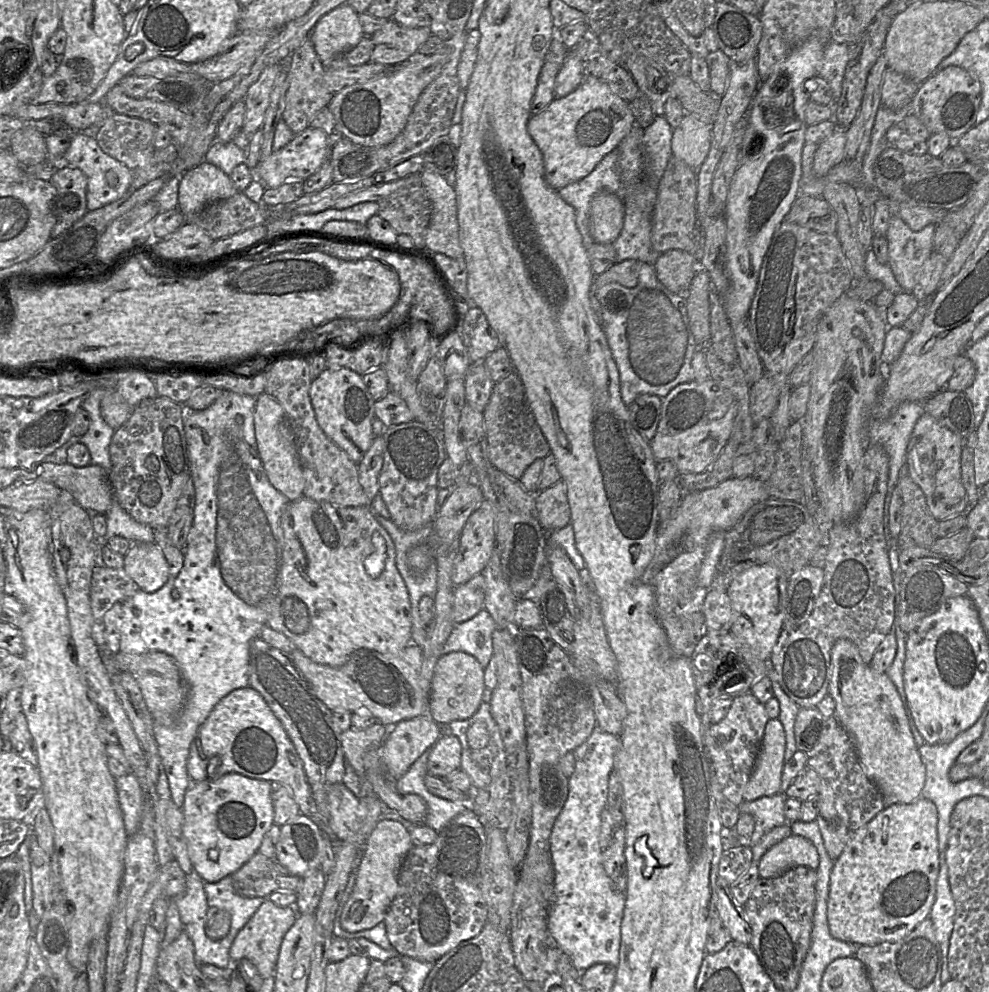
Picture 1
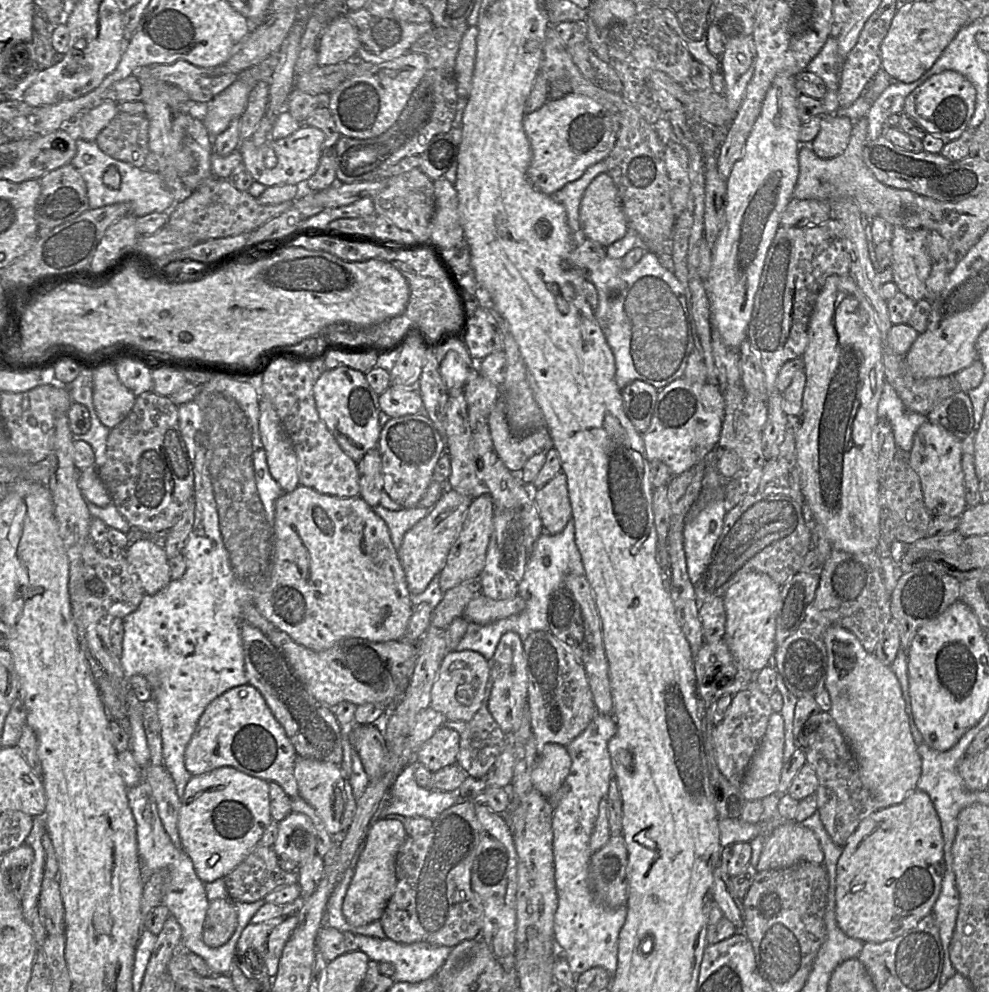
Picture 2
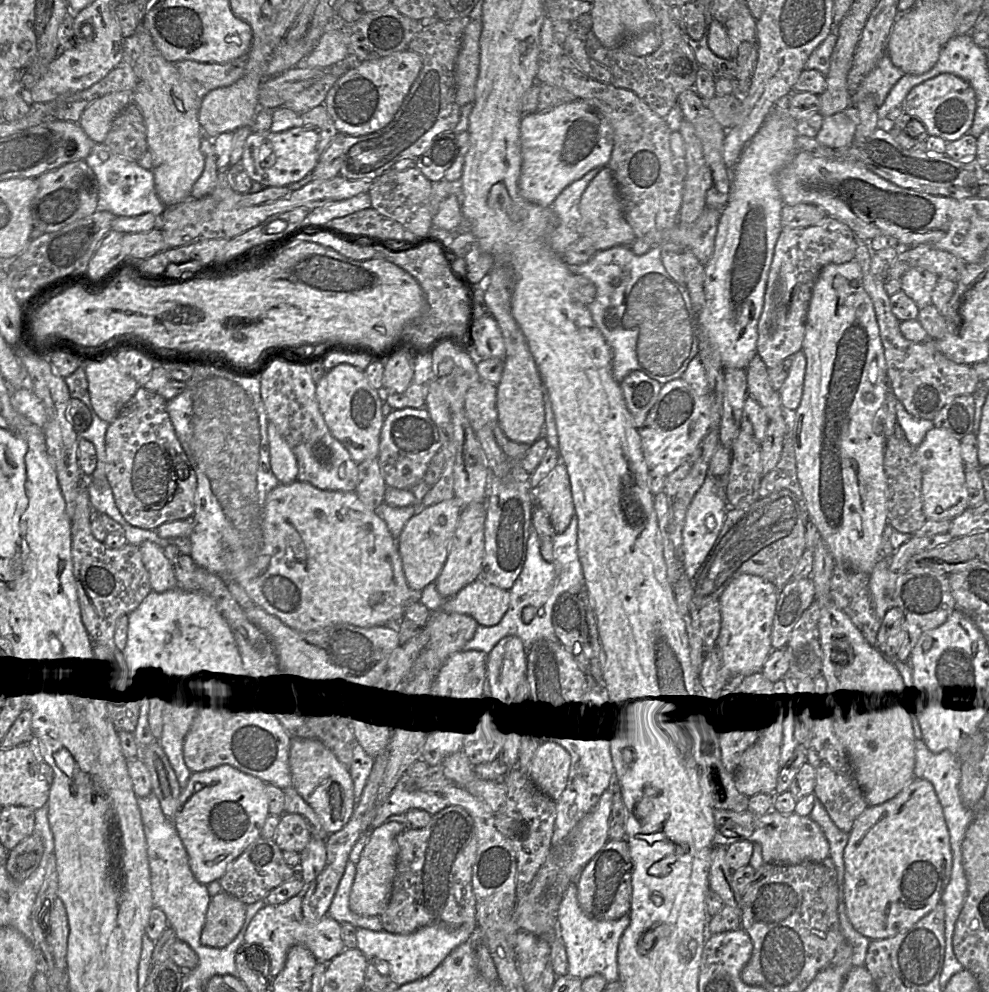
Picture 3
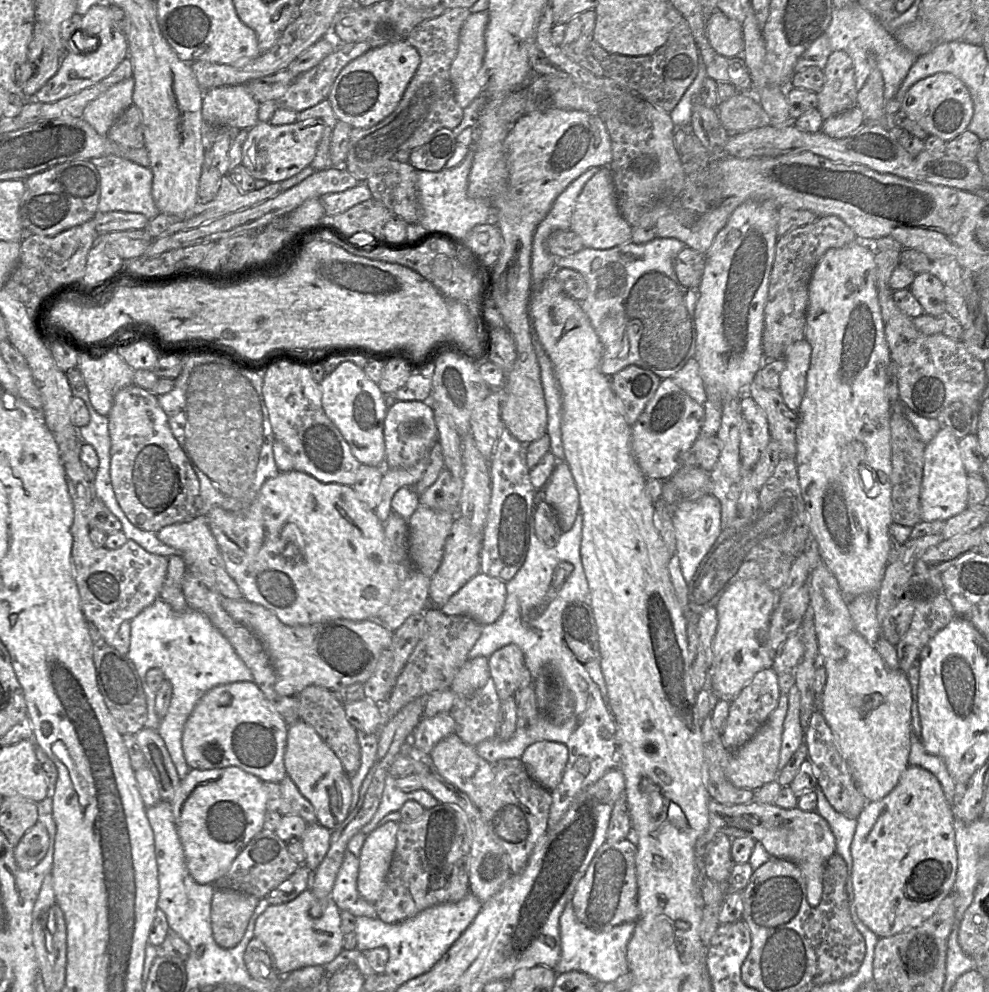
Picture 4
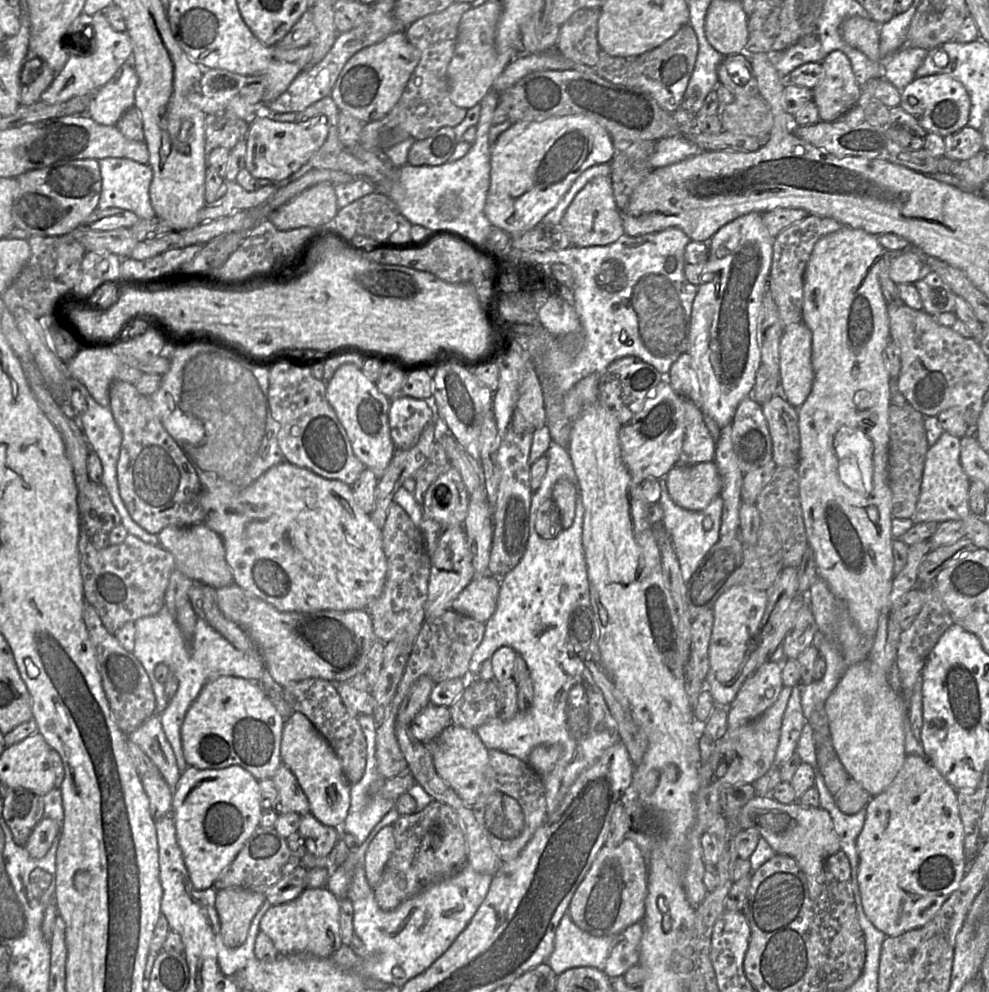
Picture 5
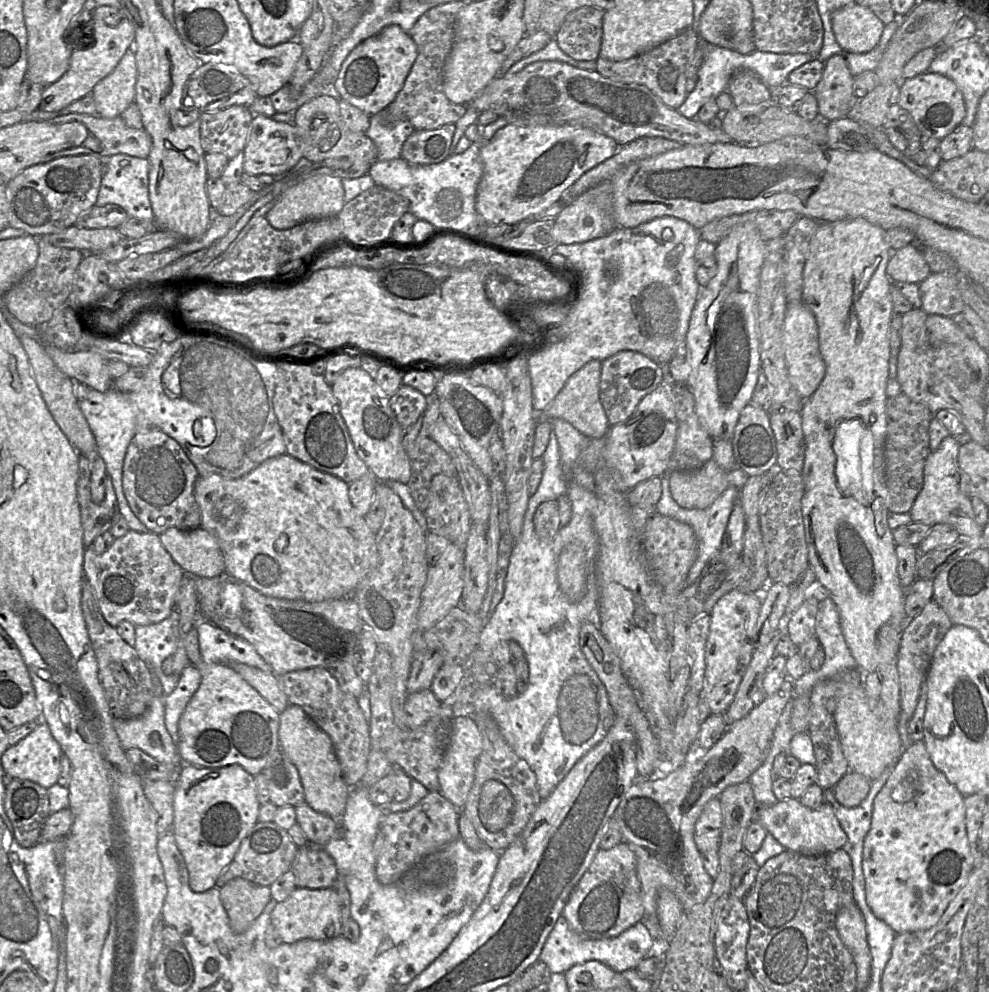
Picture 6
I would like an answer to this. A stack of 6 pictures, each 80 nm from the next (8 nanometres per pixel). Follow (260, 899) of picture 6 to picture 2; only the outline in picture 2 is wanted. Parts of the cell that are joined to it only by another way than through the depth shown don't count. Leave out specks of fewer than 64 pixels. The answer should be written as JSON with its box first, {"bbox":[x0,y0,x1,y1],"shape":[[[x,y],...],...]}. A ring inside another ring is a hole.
{"bbox":[203,899,237,948],"shape":[[[215,899],[209,902],[203,925],[203,941],[212,948],[224,945],[237,927],[237,911],[232,900]]]}

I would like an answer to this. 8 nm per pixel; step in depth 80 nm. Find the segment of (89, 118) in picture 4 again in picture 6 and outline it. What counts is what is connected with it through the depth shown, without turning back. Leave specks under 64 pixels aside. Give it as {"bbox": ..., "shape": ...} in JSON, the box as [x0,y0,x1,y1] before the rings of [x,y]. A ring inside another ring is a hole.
{"bbox":[92,47,137,118],"shape":[[[133,47],[125,52],[115,69],[92,90],[97,115],[103,118],[121,116],[135,102],[137,69]]]}

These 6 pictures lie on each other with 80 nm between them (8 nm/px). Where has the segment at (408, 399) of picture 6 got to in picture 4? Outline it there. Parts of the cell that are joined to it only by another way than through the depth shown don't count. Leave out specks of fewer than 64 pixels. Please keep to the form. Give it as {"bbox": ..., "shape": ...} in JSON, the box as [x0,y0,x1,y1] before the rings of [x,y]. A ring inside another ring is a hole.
{"bbox":[383,401,438,469],"shape":[[[396,401],[387,410],[384,420],[385,460],[383,469],[409,468],[429,454],[438,442],[434,411],[420,401]]]}

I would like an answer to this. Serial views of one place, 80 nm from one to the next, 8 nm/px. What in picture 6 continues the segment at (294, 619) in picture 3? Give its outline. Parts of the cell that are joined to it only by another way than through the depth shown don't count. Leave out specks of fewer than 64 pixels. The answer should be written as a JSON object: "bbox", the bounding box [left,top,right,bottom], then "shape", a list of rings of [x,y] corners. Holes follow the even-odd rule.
{"bbox":[194,454,379,602],"shape":[[[288,454],[269,458],[238,479],[227,479],[217,474],[199,476],[194,485],[194,496],[201,511],[202,521],[200,526],[217,538],[224,557],[225,572],[248,584],[263,595],[308,602],[348,597],[379,563],[376,534],[369,529],[364,518],[355,512],[349,498],[349,484]]]}

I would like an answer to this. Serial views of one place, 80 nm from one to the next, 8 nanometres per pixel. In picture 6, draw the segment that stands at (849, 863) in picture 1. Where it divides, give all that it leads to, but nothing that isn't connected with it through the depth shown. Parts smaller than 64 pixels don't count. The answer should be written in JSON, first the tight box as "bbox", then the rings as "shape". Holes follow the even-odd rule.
{"bbox":[862,741,972,934],"shape":[[[923,741],[912,742],[907,748],[903,749],[899,759],[893,765],[886,783],[874,798],[871,826],[863,842],[862,869],[865,880],[865,897],[866,903],[873,914],[888,924],[896,934],[926,930],[934,926],[939,921],[949,902],[966,882],[967,876],[972,869],[972,858],[966,834],[963,798],[964,796],[948,782],[945,775],[933,765]]]}

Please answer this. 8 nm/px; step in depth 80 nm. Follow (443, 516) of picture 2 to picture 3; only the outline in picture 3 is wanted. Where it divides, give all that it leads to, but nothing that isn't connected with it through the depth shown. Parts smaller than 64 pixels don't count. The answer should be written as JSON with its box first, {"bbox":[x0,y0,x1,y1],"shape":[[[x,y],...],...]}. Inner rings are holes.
{"bbox":[398,496,464,592],"shape":[[[455,496],[451,500],[425,507],[422,512],[413,516],[403,528],[398,539],[398,553],[410,590],[422,592],[430,583],[436,581],[447,560],[463,508],[464,506]]]}

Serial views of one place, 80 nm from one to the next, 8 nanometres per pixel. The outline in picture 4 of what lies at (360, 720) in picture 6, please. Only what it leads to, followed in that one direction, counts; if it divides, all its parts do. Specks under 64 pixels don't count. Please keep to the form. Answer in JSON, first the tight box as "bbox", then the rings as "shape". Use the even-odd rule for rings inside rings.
{"bbox":[297,686,360,775],"shape":[[[308,686],[297,696],[299,717],[310,725],[340,760],[347,775],[360,767],[360,746],[356,729],[347,720],[343,702],[338,694],[320,686]]]}

